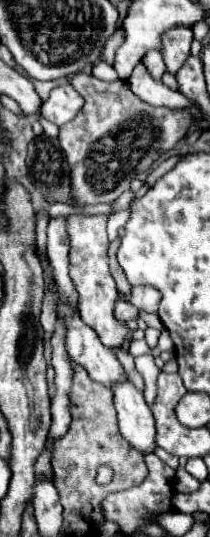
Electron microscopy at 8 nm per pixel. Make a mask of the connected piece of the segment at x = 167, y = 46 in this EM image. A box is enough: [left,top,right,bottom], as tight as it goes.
[160,26,192,74]

